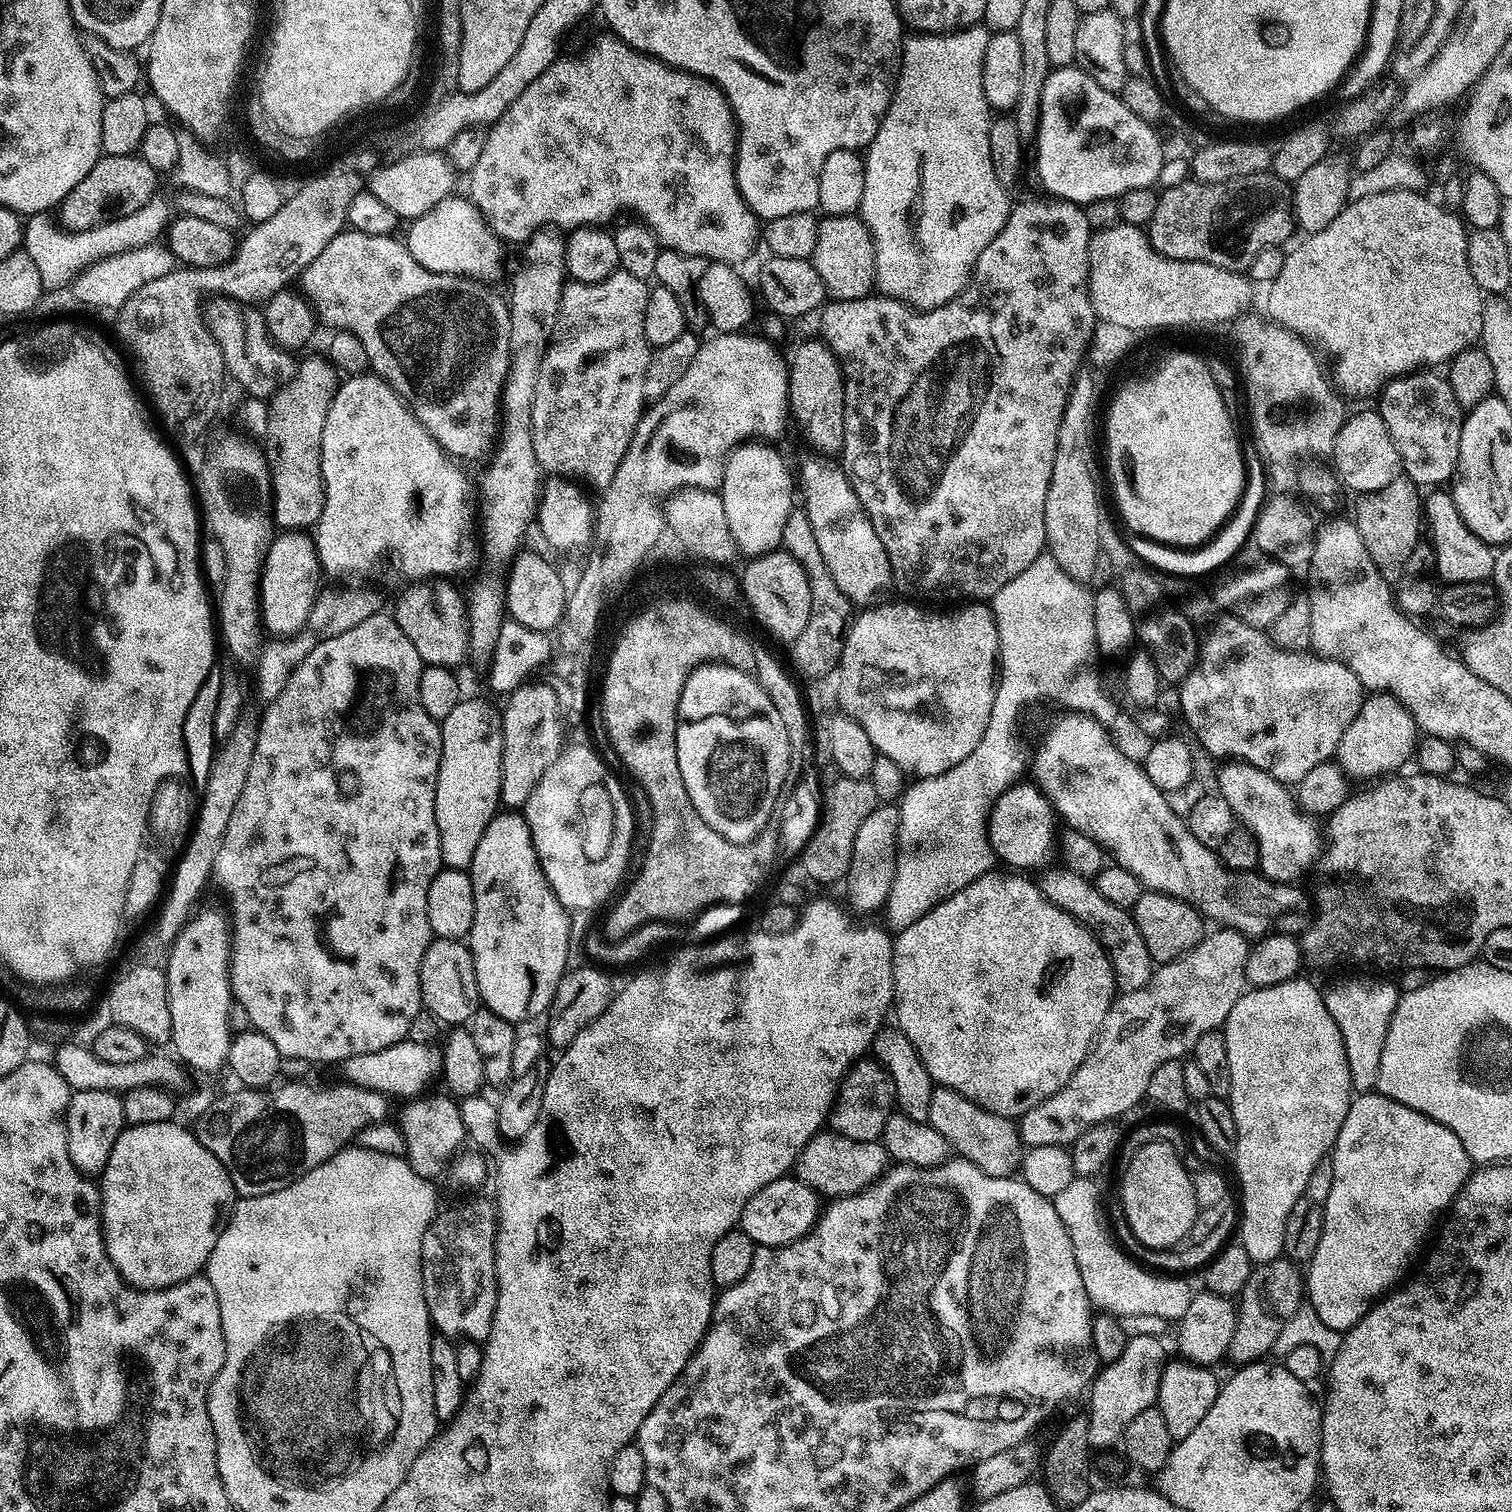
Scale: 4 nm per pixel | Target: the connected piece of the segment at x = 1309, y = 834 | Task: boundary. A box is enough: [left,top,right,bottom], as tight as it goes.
[1216,762,1322,884]

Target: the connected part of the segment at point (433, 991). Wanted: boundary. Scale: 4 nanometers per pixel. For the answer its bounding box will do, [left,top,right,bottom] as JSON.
[420,939,481,1026]

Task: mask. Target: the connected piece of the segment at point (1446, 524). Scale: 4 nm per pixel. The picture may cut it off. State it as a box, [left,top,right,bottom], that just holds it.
[1422,490,1496,585]

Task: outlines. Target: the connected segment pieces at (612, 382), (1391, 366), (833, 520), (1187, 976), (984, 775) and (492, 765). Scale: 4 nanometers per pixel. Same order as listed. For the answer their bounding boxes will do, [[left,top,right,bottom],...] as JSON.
[[532,270,654,490],[1267,190,1486,393],[798,454,892,605],[1019,926,1250,1148],[884,706,1028,931],[434,698,504,870]]

